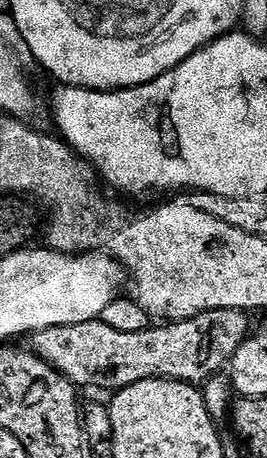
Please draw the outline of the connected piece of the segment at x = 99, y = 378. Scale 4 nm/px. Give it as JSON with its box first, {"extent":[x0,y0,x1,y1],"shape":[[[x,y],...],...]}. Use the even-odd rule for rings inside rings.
{"extent":[30,310,250,392],"shape":[[[202,310],[198,316],[187,318],[181,322],[165,321],[163,324],[152,324],[143,330],[119,330],[109,322],[100,318],[86,320],[86,324],[66,324],[58,328],[37,330],[30,338],[30,349],[46,364],[70,379],[77,388],[97,386],[100,390],[115,392],[122,388],[130,388],[130,384],[138,384],[142,380],[165,378],[175,382],[203,384],[217,377],[220,370],[229,365],[238,352],[238,348],[250,333],[249,315],[242,310]]]}

